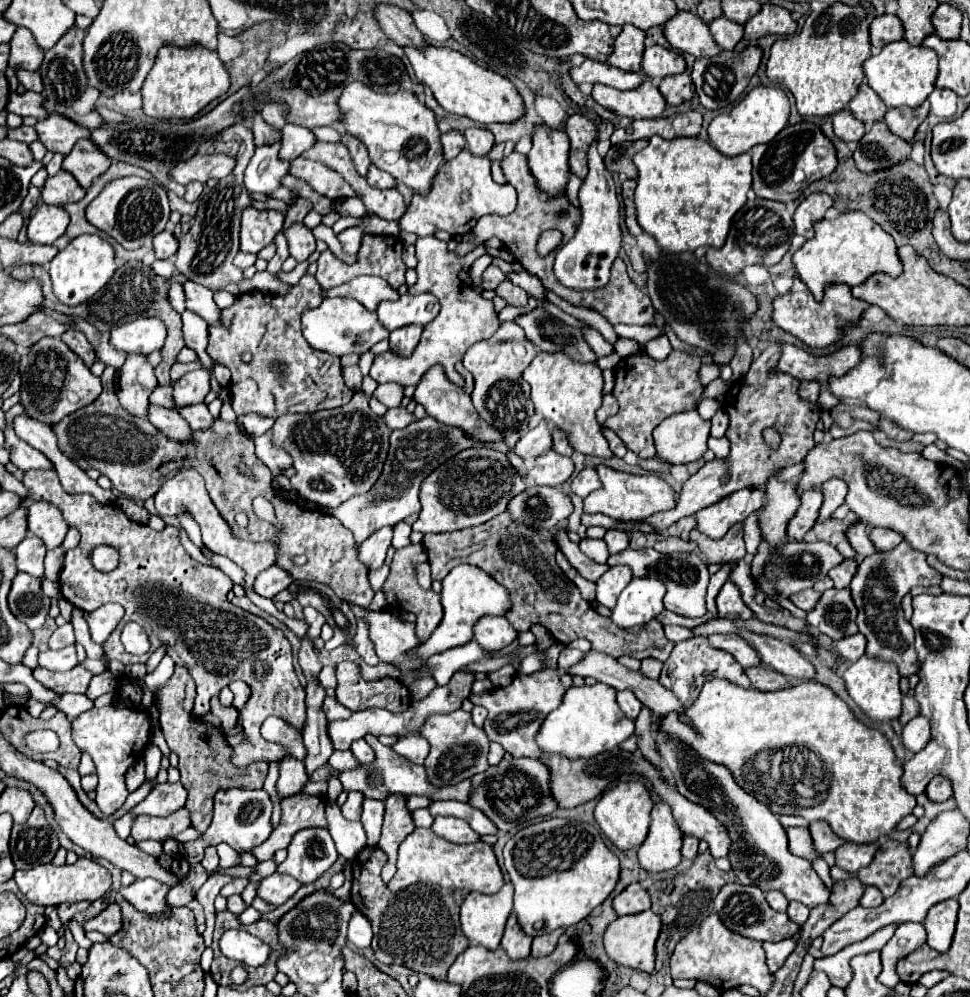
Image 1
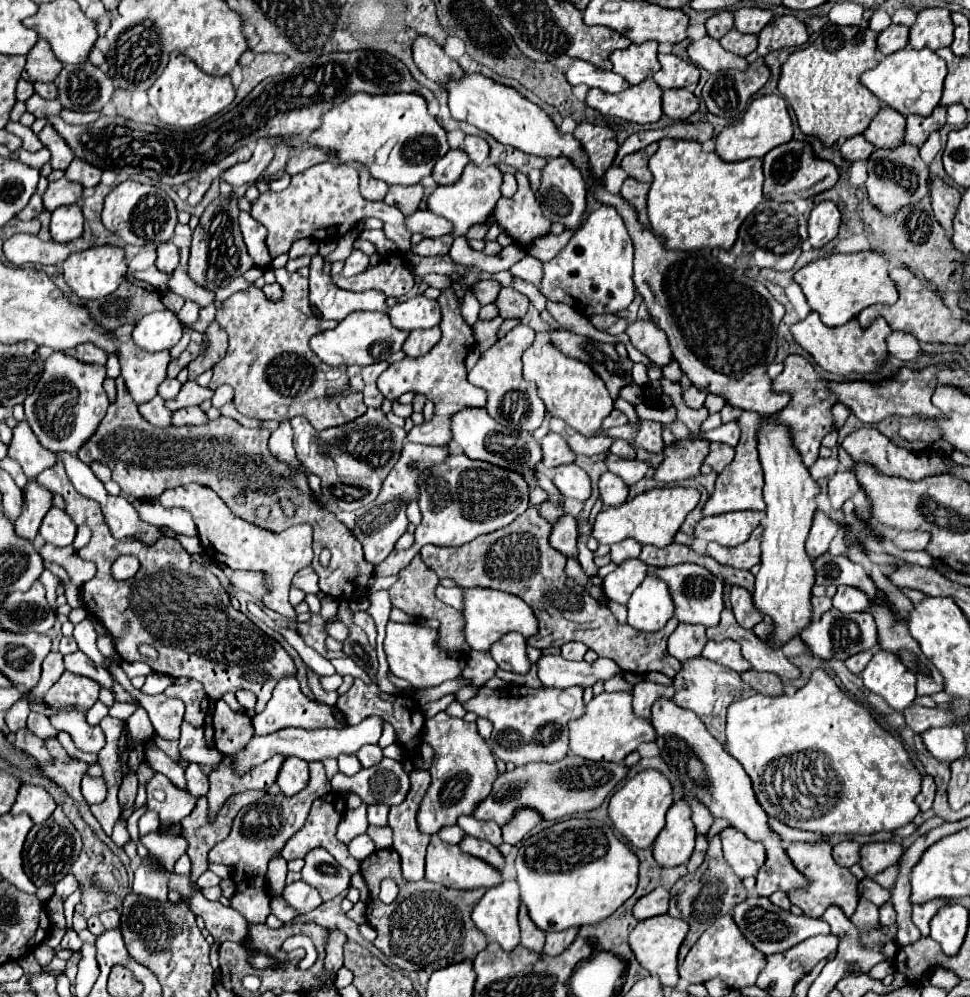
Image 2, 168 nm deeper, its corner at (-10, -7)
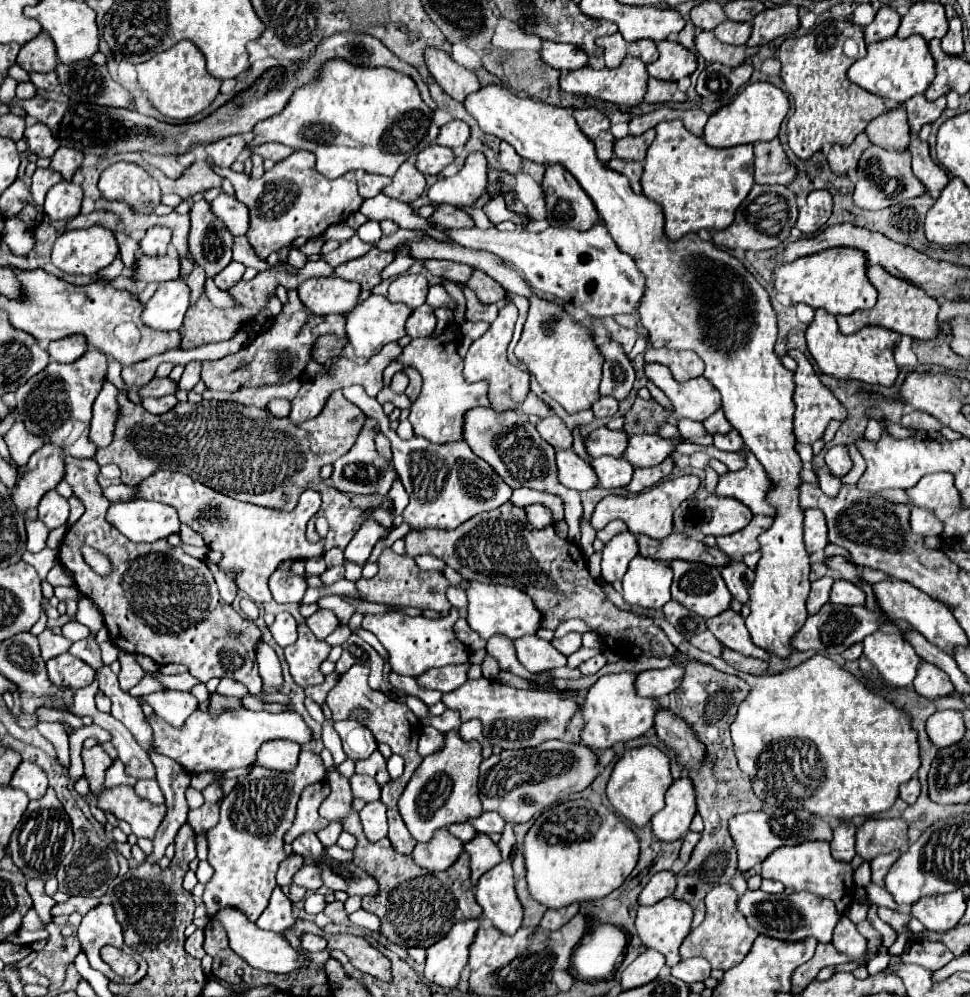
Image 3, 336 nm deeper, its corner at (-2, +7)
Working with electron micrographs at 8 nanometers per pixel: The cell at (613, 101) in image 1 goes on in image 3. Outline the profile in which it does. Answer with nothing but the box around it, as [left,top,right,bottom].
[559,57,647,107]

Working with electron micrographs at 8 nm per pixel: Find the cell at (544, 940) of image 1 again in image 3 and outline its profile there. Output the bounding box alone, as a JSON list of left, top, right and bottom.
[539,903,579,931]

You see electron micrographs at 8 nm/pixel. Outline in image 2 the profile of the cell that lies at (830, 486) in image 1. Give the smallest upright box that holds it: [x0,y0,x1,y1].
[829,471,859,511]

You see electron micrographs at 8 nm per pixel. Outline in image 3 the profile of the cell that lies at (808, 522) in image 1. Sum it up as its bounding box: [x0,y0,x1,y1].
[805,509,827,553]

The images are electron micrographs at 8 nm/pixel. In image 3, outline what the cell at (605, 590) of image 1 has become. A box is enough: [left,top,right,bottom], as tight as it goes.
[601,531,639,583]

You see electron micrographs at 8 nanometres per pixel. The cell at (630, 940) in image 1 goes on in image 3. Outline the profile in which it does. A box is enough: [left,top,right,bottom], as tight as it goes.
[637,897,693,965]

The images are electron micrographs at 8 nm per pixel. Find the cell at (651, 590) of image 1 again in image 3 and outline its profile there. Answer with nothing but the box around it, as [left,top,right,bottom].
[623,555,671,609]

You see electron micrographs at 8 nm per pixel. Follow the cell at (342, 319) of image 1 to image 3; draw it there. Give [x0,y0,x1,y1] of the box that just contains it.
[347,295,411,357]

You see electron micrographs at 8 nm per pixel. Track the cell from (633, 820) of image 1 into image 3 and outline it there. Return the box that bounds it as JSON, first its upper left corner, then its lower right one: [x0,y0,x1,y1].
[607,745,673,827]

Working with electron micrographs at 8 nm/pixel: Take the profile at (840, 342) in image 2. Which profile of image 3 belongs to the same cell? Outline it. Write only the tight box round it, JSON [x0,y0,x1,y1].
[807,309,899,385]

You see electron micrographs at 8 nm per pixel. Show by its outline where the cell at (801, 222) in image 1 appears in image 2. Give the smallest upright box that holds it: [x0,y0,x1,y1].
[809,201,841,247]

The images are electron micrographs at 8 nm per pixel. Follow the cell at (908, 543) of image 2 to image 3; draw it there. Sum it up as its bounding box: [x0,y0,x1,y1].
[911,507,943,535]

